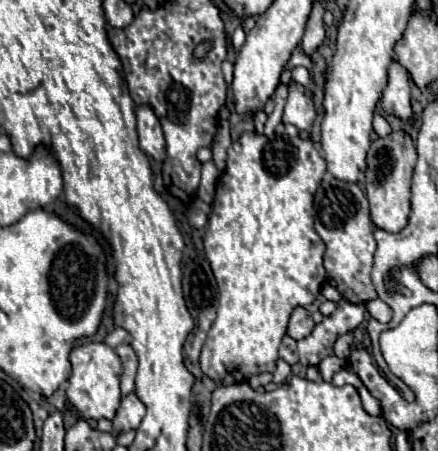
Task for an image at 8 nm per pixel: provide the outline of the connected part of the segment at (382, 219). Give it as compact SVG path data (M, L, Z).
M392 131L388 137L378 137L376 141L372 141L372 147L368 151L368 171L364 185L374 225L390 233L398 233L400 229L406 227L410 213L410 183L414 165L416 165L416 147L408 133Z

